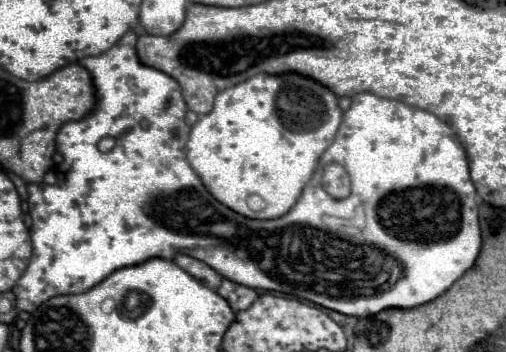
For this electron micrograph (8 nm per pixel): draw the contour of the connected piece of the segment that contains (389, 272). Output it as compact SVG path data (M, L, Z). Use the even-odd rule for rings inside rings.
M126 32L108 52L100 54L100 56L88 56L84 60L80 60L80 64L92 74L92 84L94 84L94 94L96 94L96 106L94 110L76 120L76 122L66 122L58 134L56 134L56 150L64 156L64 162L68 166L68 172L66 172L66 178L58 184L28 184L27 192L30 194L30 198L27 198L29 205L29 214L32 219L32 225L29 229L30 241L32 242L32 260L26 268L26 272L22 274L22 278L16 282L16 308L20 310L26 310L26 312L34 312L44 300L50 300L54 296L60 296L60 294L80 294L80 292L86 292L88 288L94 288L96 284L100 284L100 280L104 280L106 276L110 276L114 270L120 270L120 268L126 268L126 266L136 266L136 264L142 264L144 260L150 260L150 258L164 258L164 260L172 260L170 252L176 254L176 252L188 252L192 254L194 258L206 262L208 266L212 266L222 278L228 278L236 284L242 284L242 286L248 286L248 288L260 288L260 290L276 290L276 292L282 292L282 294L290 294L290 296L298 296L298 298L304 298L304 300L310 300L318 306L324 306L324 308L332 308L336 312L342 312L342 314L348 314L348 316L356 316L356 318L366 318L366 316L374 316L386 308L414 308L414 306L420 306L420 304L426 304L434 298L438 298L442 292L446 292L466 270L472 268L478 252L480 252L480 226L478 226L478 204L476 204L476 188L470 180L470 172L468 172L468 162L466 162L466 152L462 148L462 144L458 142L454 130L442 122L440 118L436 118L434 114L426 112L426 110L420 110L420 108L412 108L400 100L388 100L388 98L380 98L372 92L362 92L362 94L356 94L352 98L352 106L344 112L342 116L342 124L336 132L336 138L332 142L332 146L324 152L324 156L320 158L320 164L330 164L330 162L338 162L342 166L346 166L346 172L352 180L352 194L350 198L346 200L332 200L324 190L322 190L322 184L320 184L320 174L316 174L302 190L298 202L292 206L292 210L280 218L274 218L274 220L250 220L250 218L244 218L242 214L236 214L234 210L222 206L216 198L212 198L212 194L204 188L204 184L200 182L200 178L196 176L196 172L192 170L192 166L186 162L186 154L184 154L184 146L186 146L186 140L188 140L188 132L190 128L186 126L184 122L184 114L186 114L186 102L182 98L182 92L180 92L180 84L156 70L156 68L150 68L146 64L140 62L138 54L136 54L136 34L134 32ZM104 136L110 136L110 138L116 138L116 146L112 152L100 152L98 150L98 140L104 138ZM358 206L364 206L364 214L366 216L374 216L374 230L386 230L388 234L388 240L386 244L384 242L366 242L366 240L352 240L352 256L348 256L348 236L334 236L332 232L328 232L326 224L322 224L322 218L324 216L332 216L332 214L344 214L344 212L350 212L352 216L356 214L356 208Z

